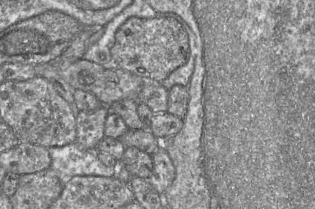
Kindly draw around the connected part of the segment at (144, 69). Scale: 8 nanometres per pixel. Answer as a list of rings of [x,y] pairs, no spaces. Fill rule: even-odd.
[[[130,17],[117,30],[111,48],[115,67],[129,71],[146,81],[162,82],[184,65],[191,54],[189,35],[183,21],[174,18]]]

